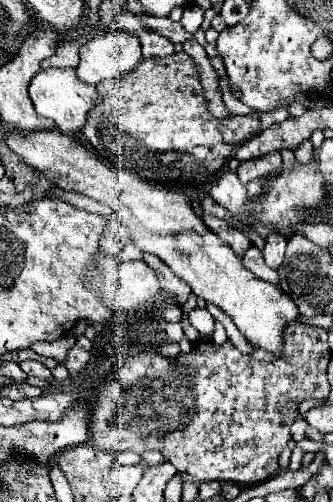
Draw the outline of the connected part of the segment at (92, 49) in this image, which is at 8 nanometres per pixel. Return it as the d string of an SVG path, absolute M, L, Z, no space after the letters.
M104 32L80 46L78 78L88 84L100 84L108 78L124 76L142 60L138 34Z

